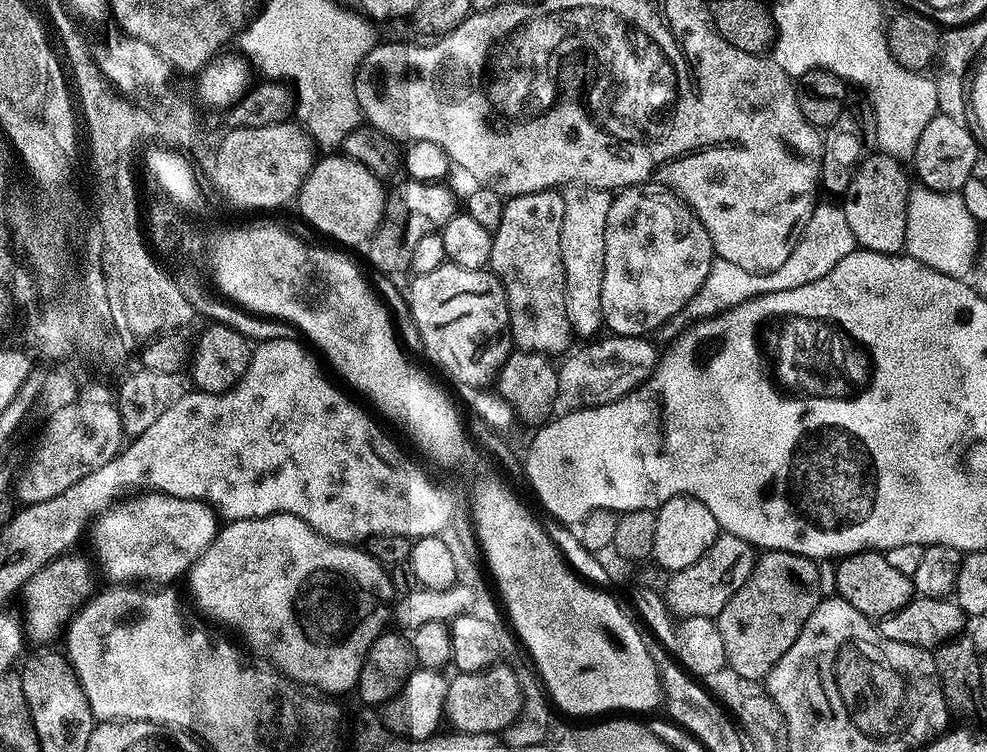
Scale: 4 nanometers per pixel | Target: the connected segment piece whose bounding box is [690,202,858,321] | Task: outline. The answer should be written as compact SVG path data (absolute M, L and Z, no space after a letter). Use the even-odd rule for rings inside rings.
M817 203L810 214L810 222L796 239L794 250L790 250L790 258L778 266L778 270L769 272L751 272L742 270L742 266L734 266L734 262L726 262L719 258L713 259L708 266L706 278L698 286L690 303L693 321L703 320L706 316L716 316L727 308L741 304L743 300L752 300L755 296L770 294L778 290L790 290L794 286L806 286L806 282L818 282L824 278L846 258L846 254L857 251L858 245L854 234L850 231L850 224L846 222L844 209L839 203Z

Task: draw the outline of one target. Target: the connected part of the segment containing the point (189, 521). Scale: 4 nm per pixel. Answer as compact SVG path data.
M153 490L143 494L113 503L91 525L96 560L116 586L140 582L136 580L153 580L153 585L164 586L167 580L181 579L218 531L217 513L201 500L179 500Z

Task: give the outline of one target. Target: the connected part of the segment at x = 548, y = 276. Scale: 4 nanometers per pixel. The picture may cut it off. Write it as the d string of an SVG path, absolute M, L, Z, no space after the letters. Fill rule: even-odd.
M556 190L511 197L502 210L498 230L492 233L490 268L500 277L508 299L511 343L521 352L539 352L549 358L567 353L574 341L572 323L566 314L560 257L563 209L563 195Z

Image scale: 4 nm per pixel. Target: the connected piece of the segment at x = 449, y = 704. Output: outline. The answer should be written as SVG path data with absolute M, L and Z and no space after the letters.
M504 662L482 672L456 672L453 677L448 680L443 715L447 723L449 720L453 724L456 732L500 734L503 733L503 728L507 729L521 713L520 680Z

